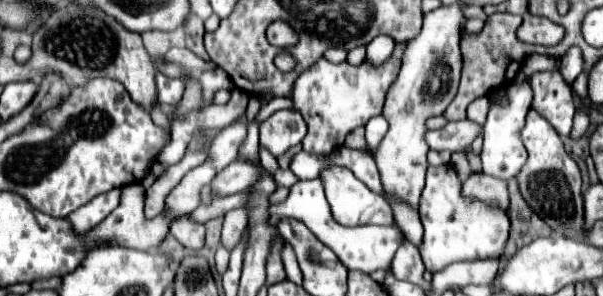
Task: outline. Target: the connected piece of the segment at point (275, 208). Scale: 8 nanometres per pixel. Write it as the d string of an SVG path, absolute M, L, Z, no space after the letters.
M313 179L313 181L299 181L291 187L289 197L283 203L273 203L269 205L269 213L267 213L267 223L271 227L277 227L281 219L301 219L315 235L317 239L321 239L327 247L331 247L337 257L341 259L341 263L349 269L349 271L361 271L365 275L371 275L377 269L385 269L395 251L397 251L397 243L401 241L401 233L395 227L377 227L377 225L365 225L365 227L343 227L339 225L329 209L329 203L325 199L325 191L323 191L323 181L321 179Z

